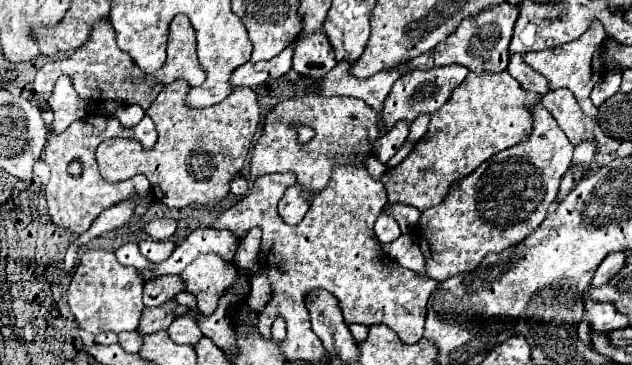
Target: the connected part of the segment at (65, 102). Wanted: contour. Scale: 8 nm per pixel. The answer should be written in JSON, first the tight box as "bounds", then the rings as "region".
{"bounds":[47,75,85,133],"region":[[[61,75],[57,79],[57,85],[53,89],[53,95],[49,97],[47,103],[55,111],[53,133],[61,133],[73,121],[85,117],[85,101],[77,95],[77,91],[73,87],[73,81],[69,81],[67,75]]]}

